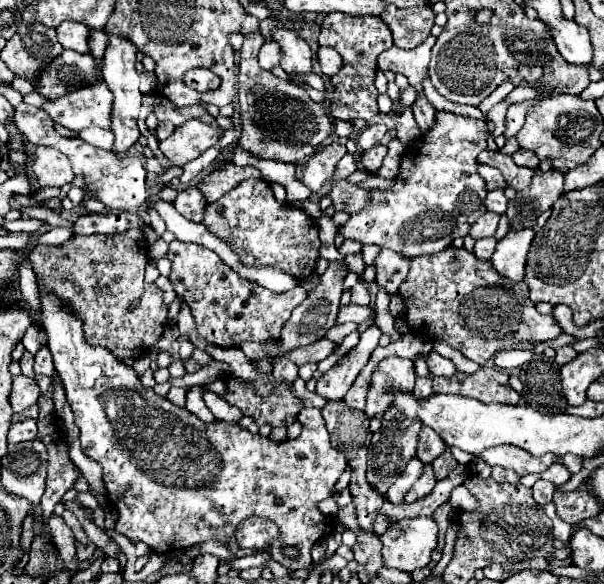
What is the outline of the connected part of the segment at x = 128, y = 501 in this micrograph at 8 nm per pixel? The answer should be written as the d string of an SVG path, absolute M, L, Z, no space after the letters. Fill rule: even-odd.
M45 292L41 294L41 316L47 332L47 346L53 354L55 370L63 380L67 402L75 414L75 424L81 430L81 448L89 458L101 464L107 498L119 512L115 532L127 536L131 542L145 542L157 554L191 548L207 540L219 540L231 548L237 558L241 558L253 554L253 550L243 550L233 544L233 530L249 516L263 516L273 520L281 532L281 544L273 544L267 552L277 562L283 558L283 566L287 568L309 568L313 562L313 544L317 544L323 536L329 536L335 528L335 520L325 516L317 504L333 496L333 488L347 468L345 456L329 444L329 432L321 418L321 410L303 408L297 417L303 424L303 432L299 438L287 442L273 442L271 438L251 434L237 422L215 420L205 424L187 408L179 408L167 398L157 396L151 388L141 386L135 370L113 358L109 350L89 346L83 338L81 320L53 296L45 296ZM285 546L295 546L299 550L297 558L283 554Z

